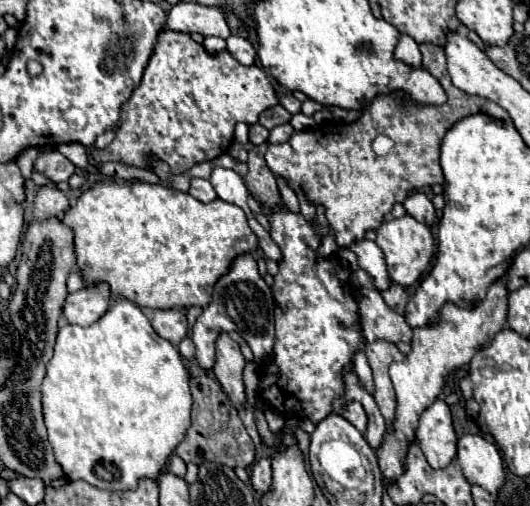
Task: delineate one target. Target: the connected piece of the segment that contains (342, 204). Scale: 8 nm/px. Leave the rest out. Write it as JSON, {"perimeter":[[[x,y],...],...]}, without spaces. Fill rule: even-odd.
{"perimeter":[[[421,43],[421,53],[423,67],[439,79],[447,93],[445,105],[401,105],[399,93],[385,95],[377,97],[355,123],[333,123],[329,127],[321,125],[309,131],[295,131],[287,143],[269,145],[267,149],[265,161],[275,175],[283,175],[293,191],[303,185],[307,189],[307,197],[315,205],[325,205],[325,215],[339,247],[347,247],[349,243],[363,239],[369,229],[377,229],[385,213],[389,213],[395,203],[403,203],[411,191],[425,185],[443,183],[441,165],[437,165],[439,147],[447,129],[451,129],[459,119],[475,113],[487,113],[495,119],[511,121],[505,109],[495,101],[469,95],[451,83],[443,47]],[[379,133],[391,137],[395,143],[383,157],[375,155],[371,149],[371,143]]]}

